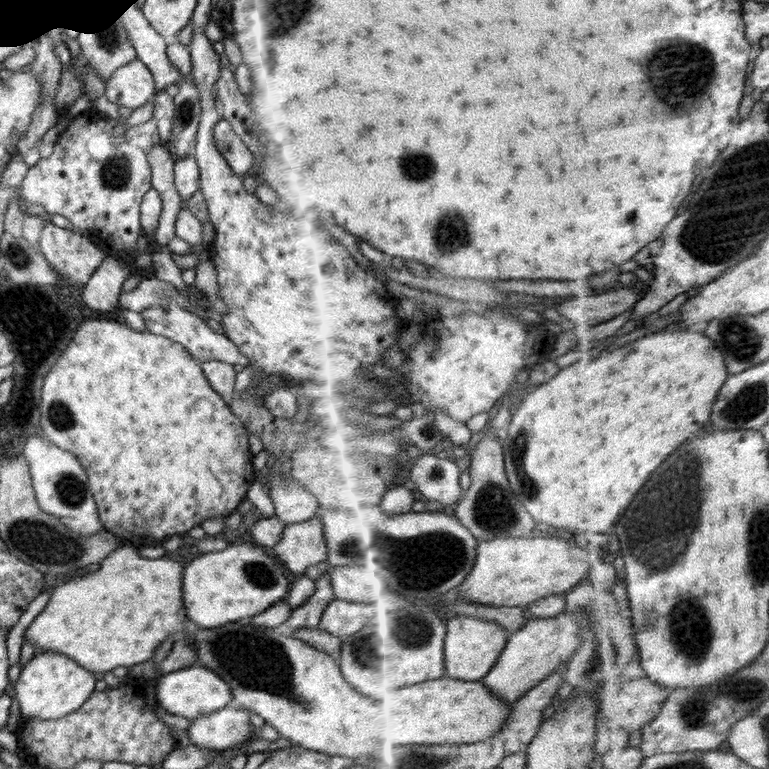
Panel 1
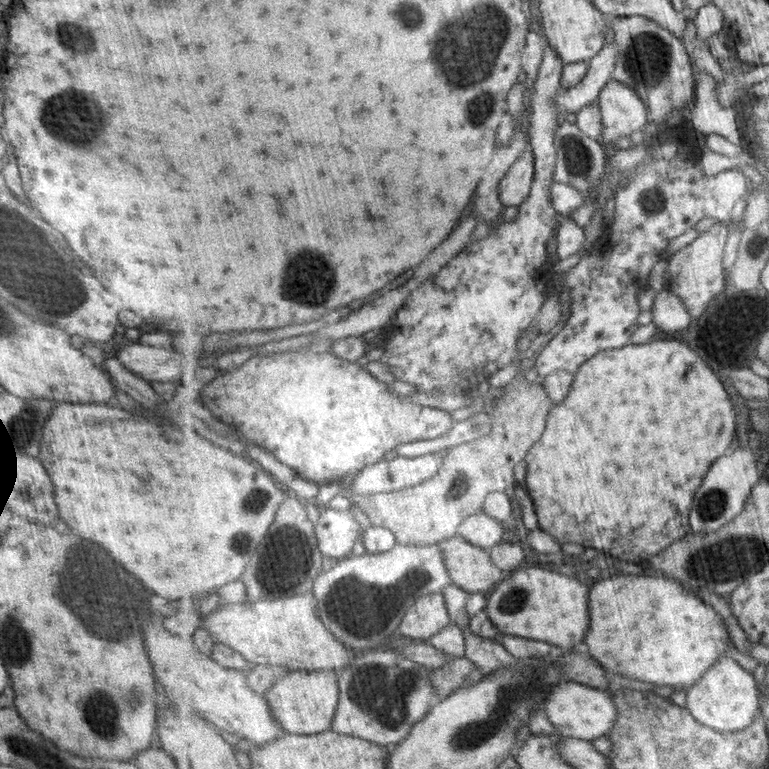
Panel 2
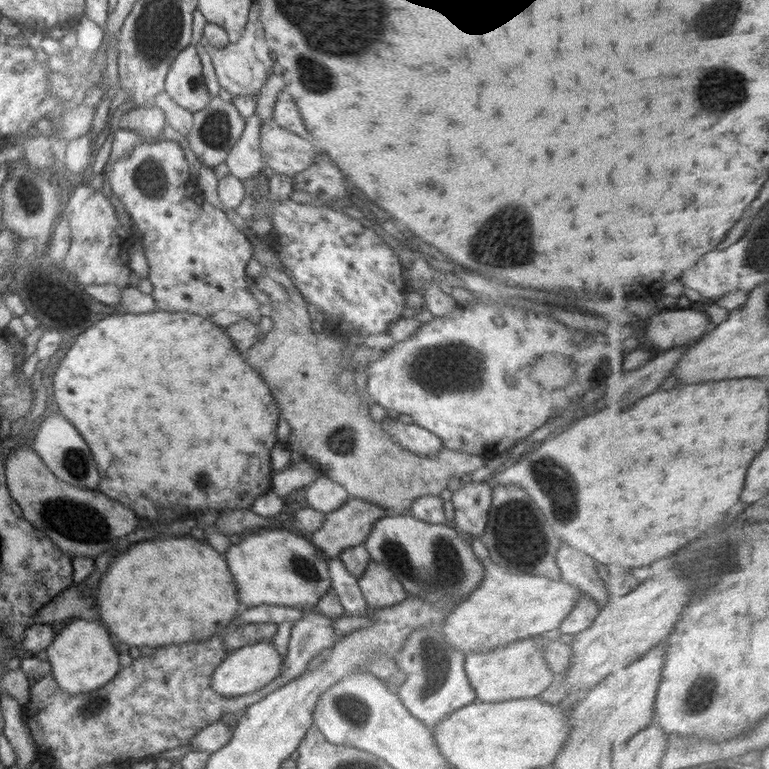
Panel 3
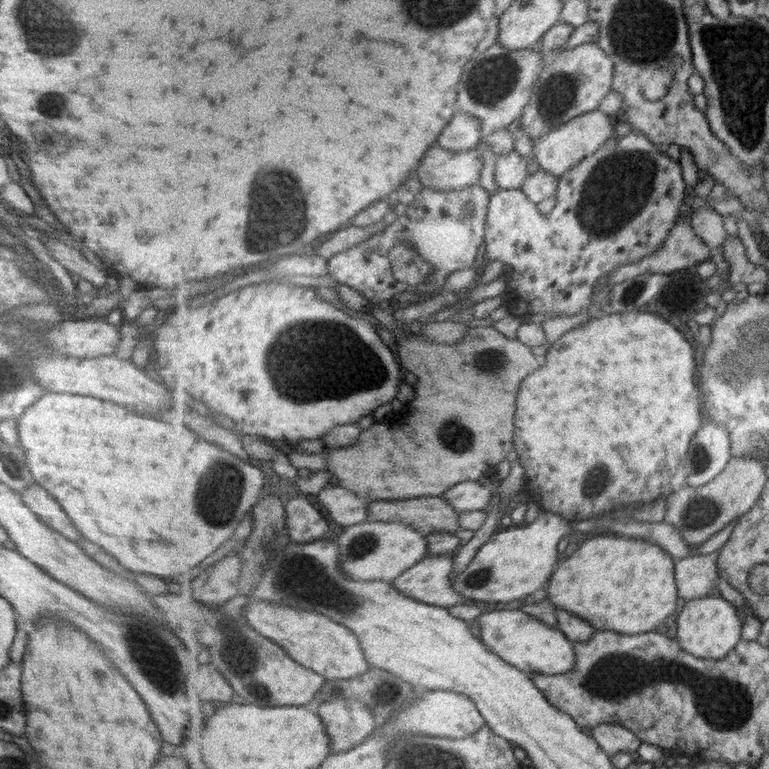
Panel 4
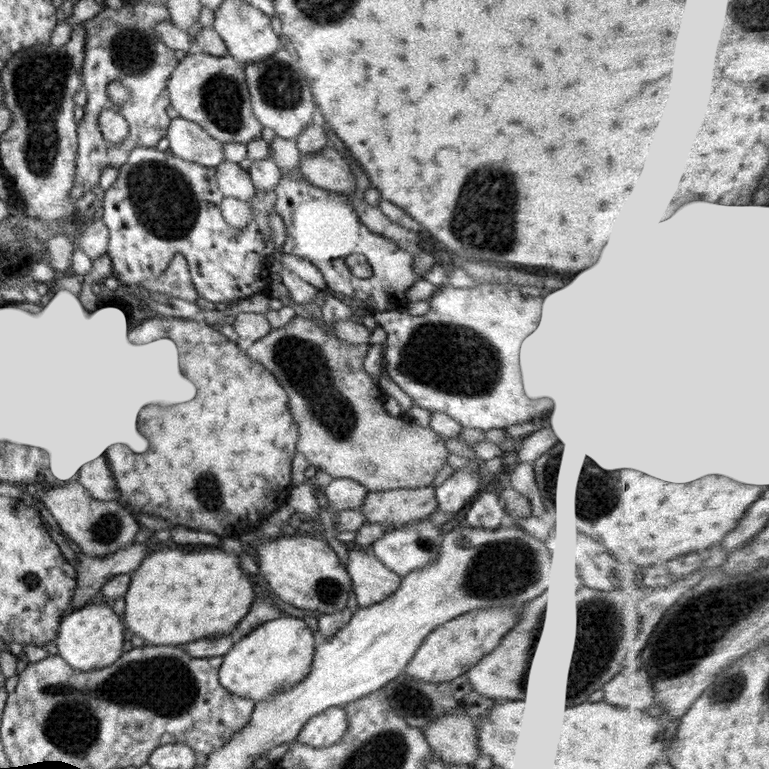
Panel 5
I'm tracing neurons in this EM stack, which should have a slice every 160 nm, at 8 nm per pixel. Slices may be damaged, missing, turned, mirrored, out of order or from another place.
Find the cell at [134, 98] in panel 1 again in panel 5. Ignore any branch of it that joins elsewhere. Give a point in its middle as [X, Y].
[212, 91]

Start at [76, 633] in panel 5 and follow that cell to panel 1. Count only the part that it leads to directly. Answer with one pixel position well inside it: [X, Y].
[50, 686]

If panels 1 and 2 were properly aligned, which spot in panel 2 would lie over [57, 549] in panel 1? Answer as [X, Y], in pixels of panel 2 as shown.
[730, 560]

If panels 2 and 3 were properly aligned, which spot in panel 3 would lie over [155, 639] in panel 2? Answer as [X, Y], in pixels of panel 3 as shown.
[647, 605]

